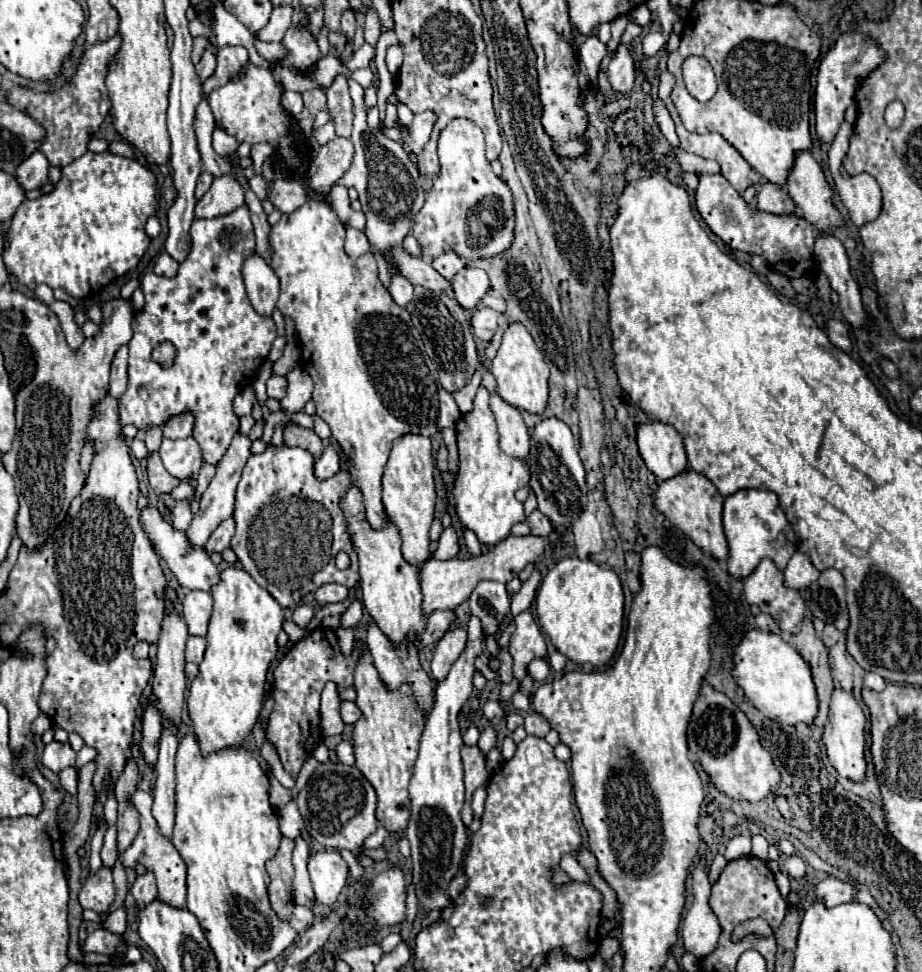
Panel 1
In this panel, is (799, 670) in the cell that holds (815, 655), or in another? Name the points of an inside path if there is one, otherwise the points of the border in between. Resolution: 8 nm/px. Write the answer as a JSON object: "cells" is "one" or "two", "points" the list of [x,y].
{"cells":"two","points":[[786,637],[787,642],[793,645],[798,650],[798,653],[806,659],[814,676],[819,709],[813,725]]}

